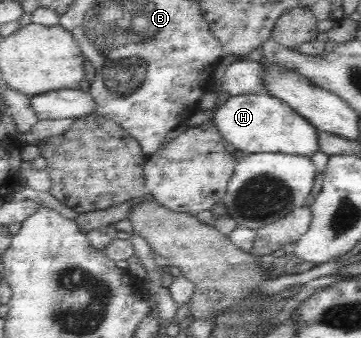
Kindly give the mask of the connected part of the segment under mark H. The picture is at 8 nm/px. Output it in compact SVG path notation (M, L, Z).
M268 92L230 97L215 112L212 121L224 140L246 155L286 154L312 160L320 152L318 130L314 125Z

